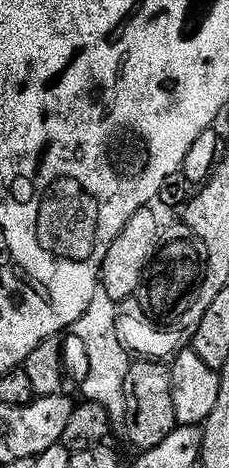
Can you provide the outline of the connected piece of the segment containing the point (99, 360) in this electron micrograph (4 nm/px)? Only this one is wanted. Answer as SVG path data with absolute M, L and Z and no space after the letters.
M100 291L92 303L88 303L88 311L84 311L84 315L80 315L78 322L72 326L72 334L86 352L86 378L82 381L81 396L87 401L100 403L114 423L126 420L124 379L128 379L132 364L132 354L117 333L118 306L119 302L108 299L108 295Z

